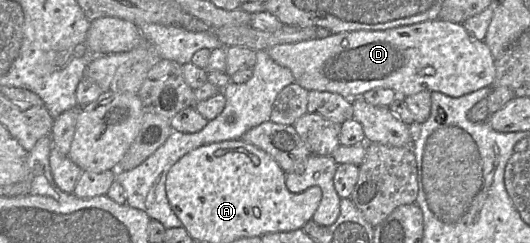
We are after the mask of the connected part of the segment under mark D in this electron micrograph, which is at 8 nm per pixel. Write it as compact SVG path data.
M441 19L428 20L412 25L400 26L386 30L355 30L350 32L330 34L325 38L306 40L297 43L278 44L267 49L267 52L273 61L289 69L293 74L295 80L294 82L299 84L304 89L308 91L338 93L348 99L361 97L365 92L377 88L392 89L397 93L398 96L401 97L406 97L423 91L441 92L451 97L461 97L483 87L493 88L496 75L495 60L486 43L476 39L463 27L462 23L449 22Z

